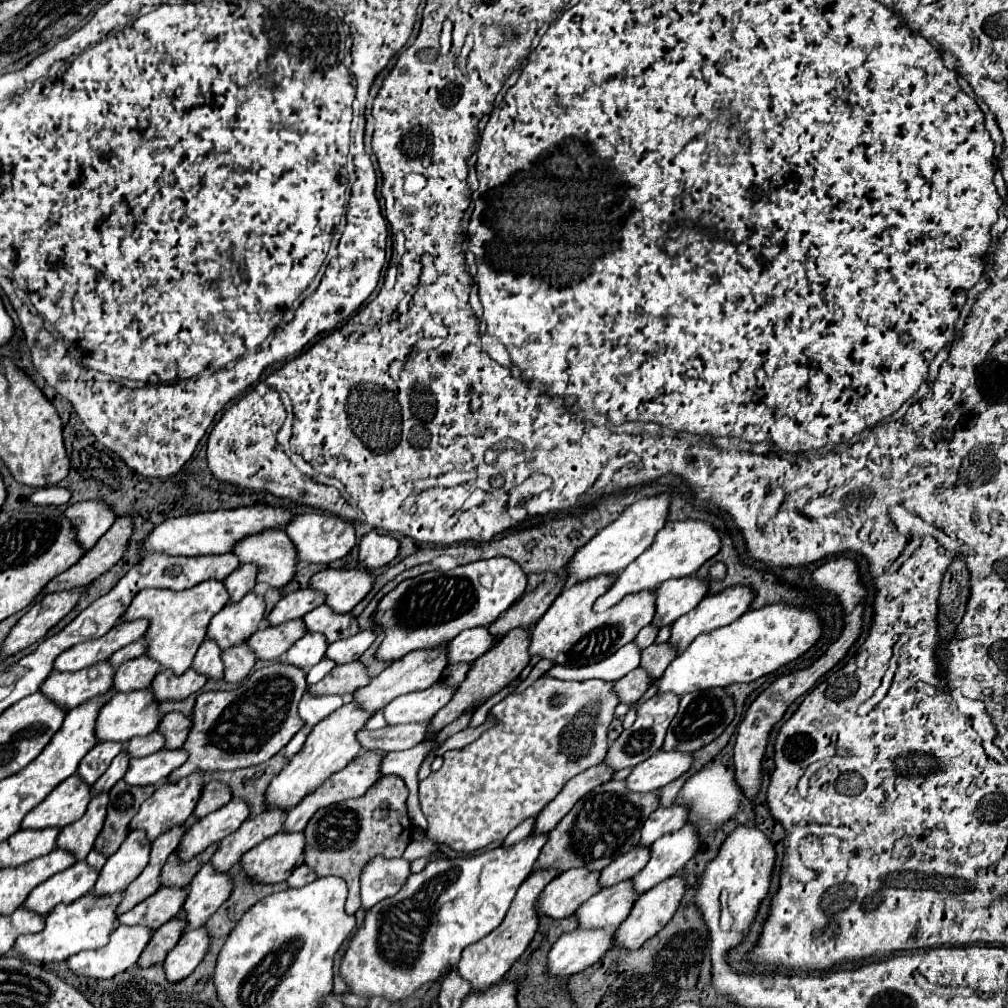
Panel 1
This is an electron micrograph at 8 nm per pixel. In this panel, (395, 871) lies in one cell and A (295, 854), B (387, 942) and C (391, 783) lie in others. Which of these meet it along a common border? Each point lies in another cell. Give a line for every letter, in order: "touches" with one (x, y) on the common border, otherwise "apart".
A: apart
B: touches (393, 895)
C: touches (366, 866)

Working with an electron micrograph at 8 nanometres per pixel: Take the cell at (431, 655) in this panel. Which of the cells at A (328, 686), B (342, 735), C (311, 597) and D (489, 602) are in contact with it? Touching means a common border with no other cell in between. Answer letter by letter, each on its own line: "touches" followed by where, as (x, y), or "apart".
A: touches (360, 688)
B: touches (361, 706)
C: apart
D: touches (418, 649)

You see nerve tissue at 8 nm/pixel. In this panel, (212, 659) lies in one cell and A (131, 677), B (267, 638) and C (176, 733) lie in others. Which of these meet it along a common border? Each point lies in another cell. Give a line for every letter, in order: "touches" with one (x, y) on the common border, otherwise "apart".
A: apart
B: apart
C: apart

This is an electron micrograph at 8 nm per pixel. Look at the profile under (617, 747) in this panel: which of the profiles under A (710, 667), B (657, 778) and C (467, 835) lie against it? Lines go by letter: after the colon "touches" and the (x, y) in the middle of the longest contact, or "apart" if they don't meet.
A: touches (671, 691)
B: touches (646, 758)
C: touches (606, 752)

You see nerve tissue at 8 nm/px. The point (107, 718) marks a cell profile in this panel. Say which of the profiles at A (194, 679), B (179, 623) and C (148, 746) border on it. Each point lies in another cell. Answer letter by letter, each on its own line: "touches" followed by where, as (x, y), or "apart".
A: touches (153, 695)
B: apart
C: touches (141, 735)

